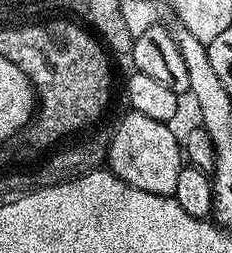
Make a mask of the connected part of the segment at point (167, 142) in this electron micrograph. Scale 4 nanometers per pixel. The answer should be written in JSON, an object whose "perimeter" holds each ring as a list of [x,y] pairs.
{"perimeter":[[[127,112],[120,120],[111,142],[106,143],[106,165],[111,173],[116,174],[125,184],[141,188],[141,192],[153,192],[157,196],[174,195],[177,175],[185,165],[185,155],[180,135],[175,135],[171,129],[168,123],[149,120],[149,116]]]}

